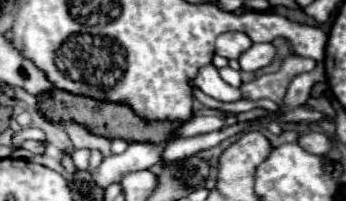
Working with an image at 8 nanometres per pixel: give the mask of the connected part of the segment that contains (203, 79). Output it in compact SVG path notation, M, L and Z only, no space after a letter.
M206 65L204 69L200 69L198 77L196 77L196 85L206 95L220 99L220 101L236 101L240 99L240 89L230 87L228 83L224 83L218 75L218 69L214 65Z

